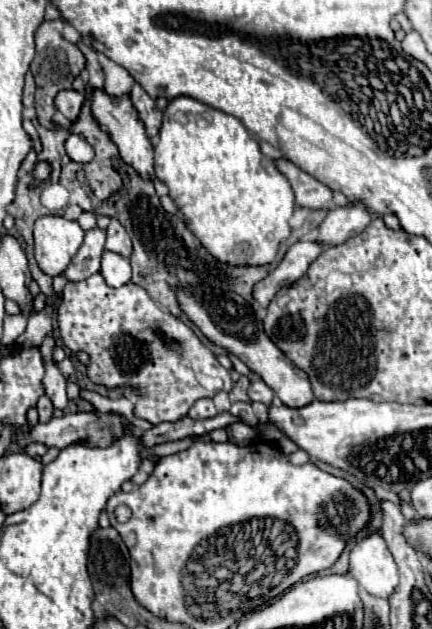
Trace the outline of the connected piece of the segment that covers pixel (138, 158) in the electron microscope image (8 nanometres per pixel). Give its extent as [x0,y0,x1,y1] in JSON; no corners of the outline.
[93,90,157,182]

